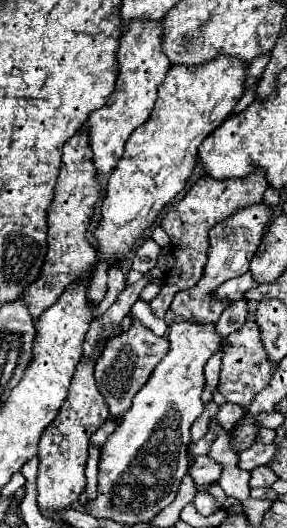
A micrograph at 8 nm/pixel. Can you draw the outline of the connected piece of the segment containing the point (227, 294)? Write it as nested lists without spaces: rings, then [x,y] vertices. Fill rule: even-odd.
[[[245,273],[241,277],[235,277],[235,279],[229,279],[225,281],[223,285],[219,285],[219,289],[213,291],[213,297],[215,299],[223,299],[223,301],[239,301],[243,299],[243,293],[251,287],[255,287],[255,279],[251,277],[251,273]]]

